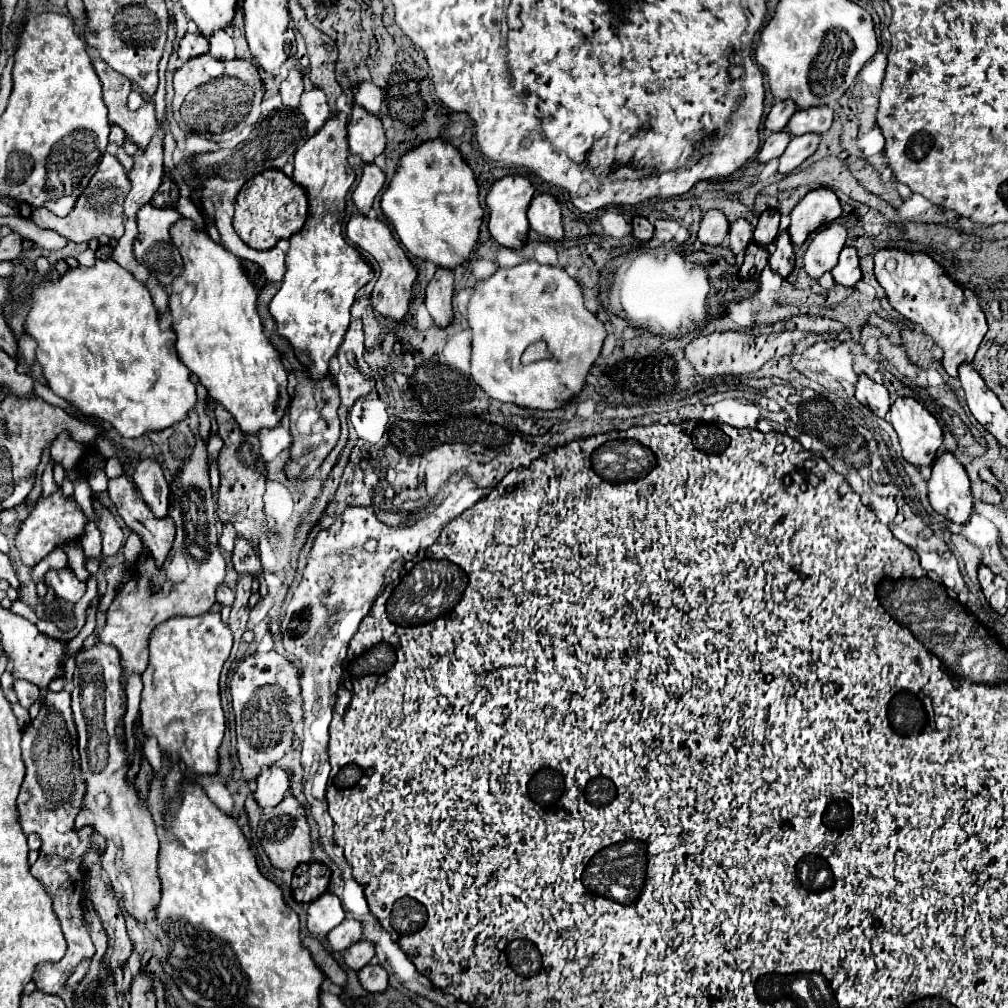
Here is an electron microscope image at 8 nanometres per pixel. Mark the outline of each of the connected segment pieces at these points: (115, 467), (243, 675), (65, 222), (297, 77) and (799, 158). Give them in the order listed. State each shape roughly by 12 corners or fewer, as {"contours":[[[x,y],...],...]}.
{"contours":[[[115,457],[106,460],[104,471],[109,479],[124,474]],[[254,652],[230,682],[246,778],[294,746],[300,668]],[[104,154],[68,216],[32,210],[36,226],[70,242],[124,230],[130,192],[122,164]],[[290,70],[280,84],[286,106],[296,108],[304,92],[300,70]],[[820,134],[794,136],[780,156],[780,174],[790,174],[816,152]]]}

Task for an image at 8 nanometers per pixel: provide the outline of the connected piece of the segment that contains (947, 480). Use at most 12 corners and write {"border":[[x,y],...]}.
{"border":[[950,452],[936,456],[928,500],[938,514],[964,524],[970,480]]}

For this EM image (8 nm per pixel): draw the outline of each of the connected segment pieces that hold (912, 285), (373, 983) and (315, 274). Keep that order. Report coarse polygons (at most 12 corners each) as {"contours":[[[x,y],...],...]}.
{"contours":[[[882,248],[892,308],[936,340],[944,370],[988,332],[978,296],[924,252]],[[380,964],[358,972],[360,984],[370,992],[388,988],[388,974]],[[336,112],[294,154],[310,214],[270,302],[312,378],[370,264],[342,236],[356,180]]]}

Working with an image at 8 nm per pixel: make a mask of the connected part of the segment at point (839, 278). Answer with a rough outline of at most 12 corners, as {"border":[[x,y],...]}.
{"border":[[842,248],[832,276],[842,286],[862,278],[856,248]]}

